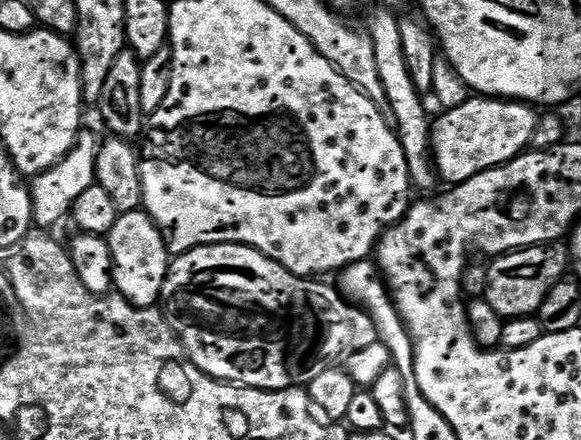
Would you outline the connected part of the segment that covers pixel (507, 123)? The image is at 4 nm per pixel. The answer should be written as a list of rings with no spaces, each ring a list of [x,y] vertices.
[[[471,96],[467,104],[459,104],[455,108],[436,115],[433,122],[433,162],[442,183],[456,184],[471,180],[471,176],[479,176],[479,172],[487,172],[496,166],[504,166],[519,154],[530,149],[533,133],[537,127],[538,111],[532,105],[514,102],[503,98],[487,98]]]

